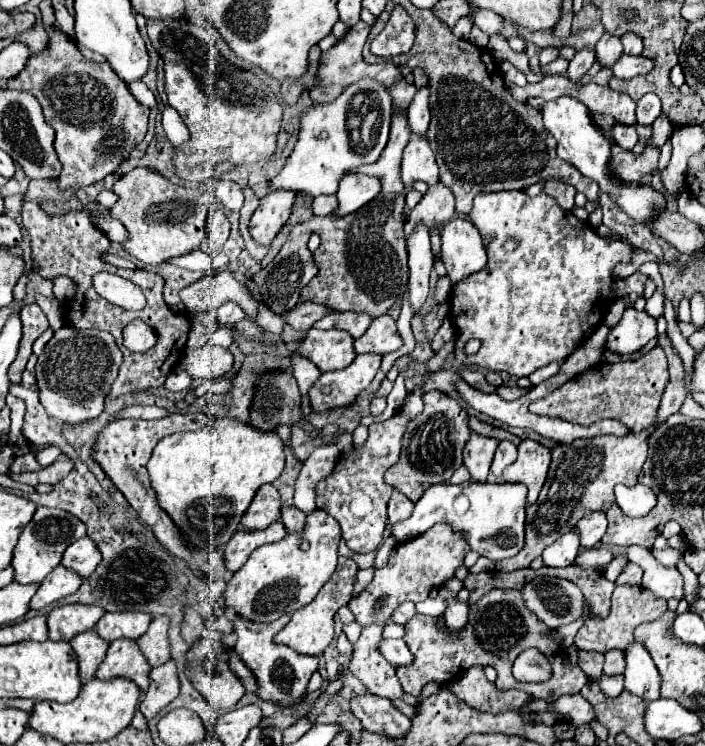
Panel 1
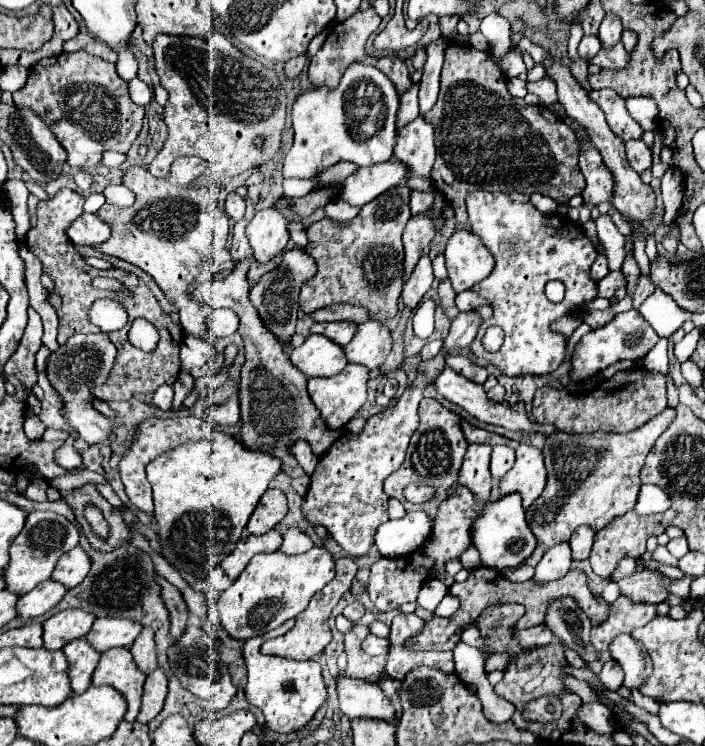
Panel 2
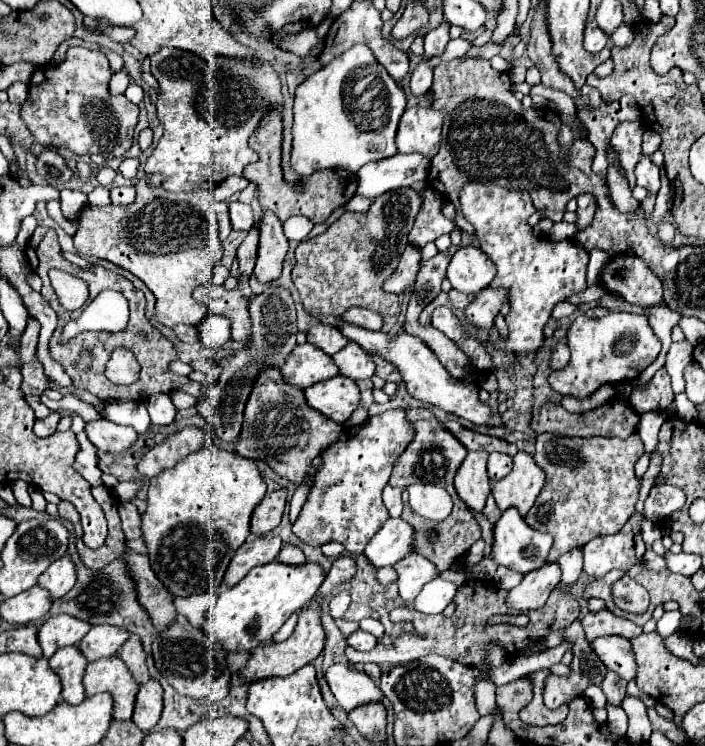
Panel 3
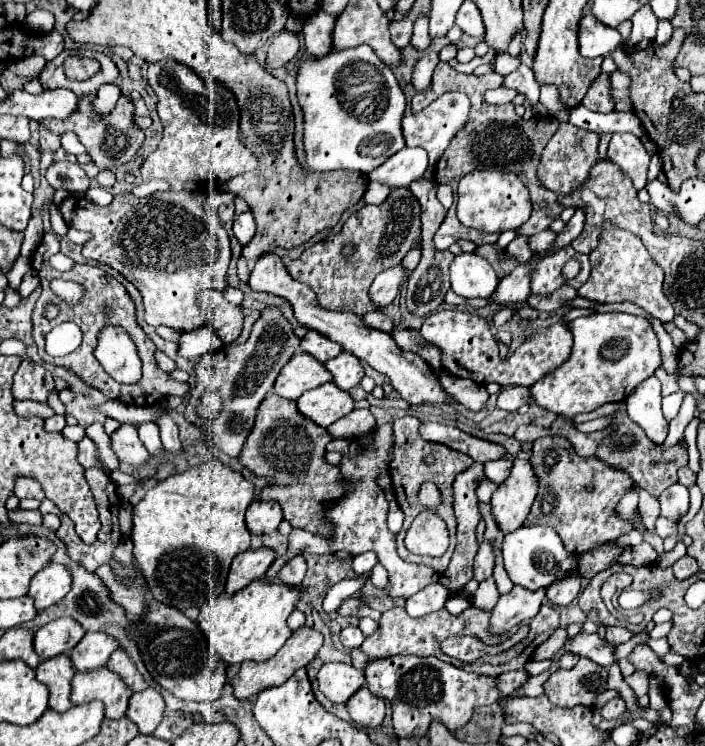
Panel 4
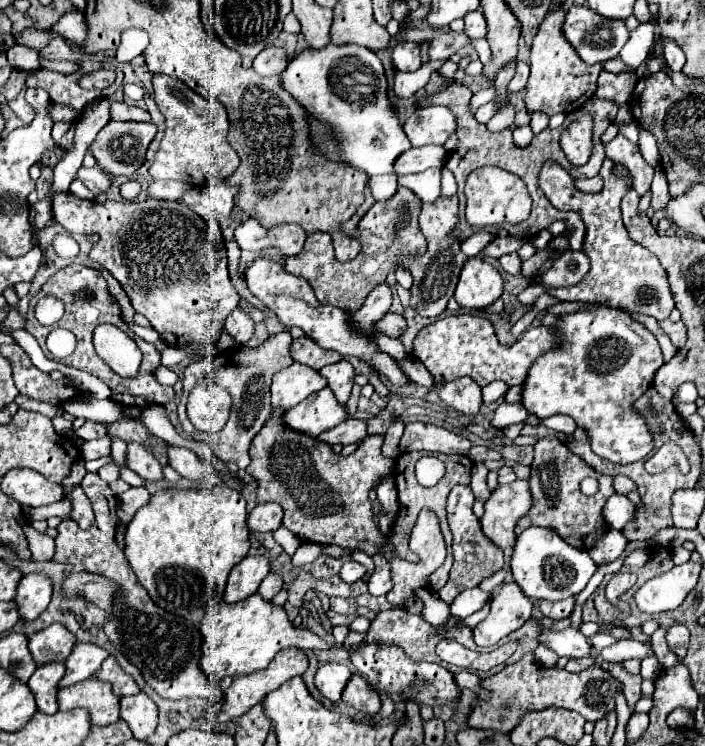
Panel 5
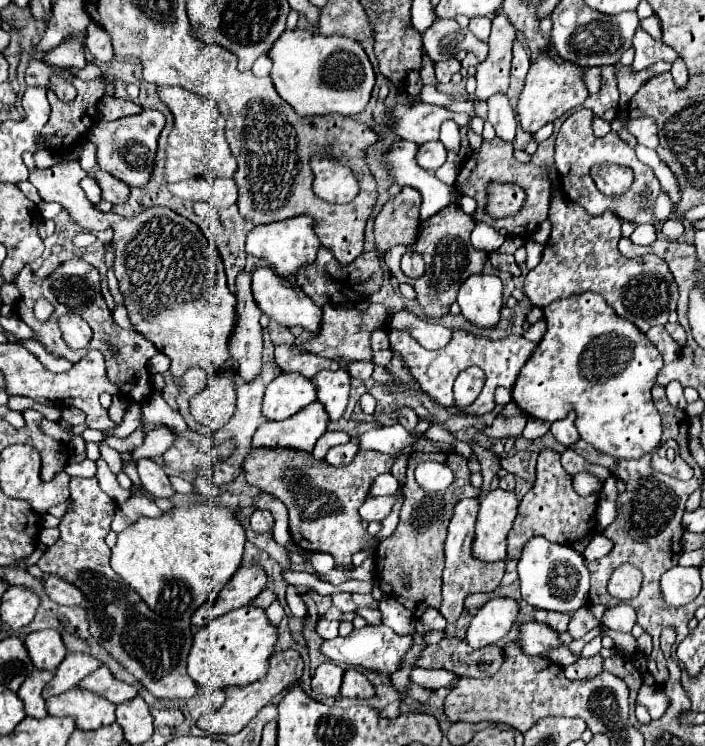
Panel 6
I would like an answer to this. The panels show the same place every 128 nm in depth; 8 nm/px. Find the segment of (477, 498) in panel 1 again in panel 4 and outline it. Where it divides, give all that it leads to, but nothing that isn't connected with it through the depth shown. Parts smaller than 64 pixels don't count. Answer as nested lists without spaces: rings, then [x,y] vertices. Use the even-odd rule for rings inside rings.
[[[390,502],[390,512],[388,512],[388,530],[394,532],[394,534],[398,534],[400,528],[402,528],[402,520],[404,520],[402,510],[400,510],[398,506],[394,506],[394,502]],[[520,526],[516,532],[504,534],[502,554],[510,580],[530,590],[548,586],[552,584],[552,580],[558,580],[558,576],[564,576],[570,570],[578,568],[578,556],[564,552],[560,536],[548,526]],[[364,552],[364,554],[354,556],[352,568],[354,568],[354,572],[356,572],[356,574],[364,574],[364,572],[370,572],[376,564],[378,564],[376,554],[374,554],[374,552]]]

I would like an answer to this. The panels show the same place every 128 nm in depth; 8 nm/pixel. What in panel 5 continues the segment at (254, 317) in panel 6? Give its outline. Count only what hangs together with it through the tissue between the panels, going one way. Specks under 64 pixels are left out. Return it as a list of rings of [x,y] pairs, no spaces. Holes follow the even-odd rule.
[[[234,308],[234,310],[228,314],[224,328],[228,330],[228,334],[234,336],[236,346],[246,346],[248,338],[250,338],[252,332],[254,332],[254,320],[252,320],[246,312],[242,312],[240,308]]]

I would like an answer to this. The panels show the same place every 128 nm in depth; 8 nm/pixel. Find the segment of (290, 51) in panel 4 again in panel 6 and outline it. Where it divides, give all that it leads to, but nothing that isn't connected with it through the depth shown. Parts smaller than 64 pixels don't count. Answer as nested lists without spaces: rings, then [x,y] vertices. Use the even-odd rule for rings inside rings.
[[[260,56],[256,62],[254,62],[254,68],[252,68],[252,72],[256,74],[256,76],[268,76],[270,74],[270,70],[272,70],[272,60],[268,60],[270,56]]]

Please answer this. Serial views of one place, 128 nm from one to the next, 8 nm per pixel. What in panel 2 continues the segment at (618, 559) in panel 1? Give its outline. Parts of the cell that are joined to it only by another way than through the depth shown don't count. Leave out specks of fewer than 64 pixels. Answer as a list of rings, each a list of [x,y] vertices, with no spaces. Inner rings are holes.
[[[625,557],[623,558],[617,568],[611,575],[611,579],[618,581],[644,569],[644,564],[641,560],[636,560],[633,558]]]

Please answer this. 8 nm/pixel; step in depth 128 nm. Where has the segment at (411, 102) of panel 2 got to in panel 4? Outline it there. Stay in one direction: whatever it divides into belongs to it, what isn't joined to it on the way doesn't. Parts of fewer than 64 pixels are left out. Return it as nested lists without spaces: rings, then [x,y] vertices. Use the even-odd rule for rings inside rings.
[[[426,52],[418,64],[414,66],[414,72],[412,72],[412,86],[416,92],[422,92],[426,88],[430,88],[432,84],[432,72],[438,64],[438,52]]]

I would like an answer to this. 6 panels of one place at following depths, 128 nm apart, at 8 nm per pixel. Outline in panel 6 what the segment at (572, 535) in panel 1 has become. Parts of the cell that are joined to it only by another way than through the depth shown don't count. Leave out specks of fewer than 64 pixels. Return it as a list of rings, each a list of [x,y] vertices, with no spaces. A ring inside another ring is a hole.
[[[498,596],[490,600],[474,614],[466,630],[468,644],[472,648],[484,648],[484,646],[496,644],[514,626],[514,622],[518,620],[518,612],[520,612],[520,606],[510,596]]]

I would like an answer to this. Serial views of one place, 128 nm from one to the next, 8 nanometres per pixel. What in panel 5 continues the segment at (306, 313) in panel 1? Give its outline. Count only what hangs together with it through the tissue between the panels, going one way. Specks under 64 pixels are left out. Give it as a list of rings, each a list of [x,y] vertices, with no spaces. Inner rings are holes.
[[[392,312],[384,314],[384,316],[374,324],[374,330],[376,330],[376,332],[382,332],[382,334],[386,334],[386,336],[390,336],[390,338],[398,338],[398,336],[404,332],[404,328],[406,328],[404,316],[402,316],[402,314],[392,314]]]

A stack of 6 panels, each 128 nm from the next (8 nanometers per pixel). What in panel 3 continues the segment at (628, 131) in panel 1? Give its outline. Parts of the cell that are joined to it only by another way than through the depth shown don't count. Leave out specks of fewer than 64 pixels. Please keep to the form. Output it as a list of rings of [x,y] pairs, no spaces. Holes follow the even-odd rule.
[[[640,154],[640,160],[634,168],[636,174],[636,184],[644,186],[650,192],[658,192],[660,188],[660,174],[658,174],[658,166],[650,160],[650,156]]]

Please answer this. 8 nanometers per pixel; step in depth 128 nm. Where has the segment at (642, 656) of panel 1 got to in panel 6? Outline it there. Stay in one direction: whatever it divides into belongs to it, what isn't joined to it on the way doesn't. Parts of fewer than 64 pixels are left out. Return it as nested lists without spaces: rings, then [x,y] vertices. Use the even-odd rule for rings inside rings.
[[[542,622],[524,624],[520,632],[520,642],[522,642],[522,650],[530,656],[546,656],[552,648],[564,644],[560,640],[560,632],[556,632],[554,628]]]

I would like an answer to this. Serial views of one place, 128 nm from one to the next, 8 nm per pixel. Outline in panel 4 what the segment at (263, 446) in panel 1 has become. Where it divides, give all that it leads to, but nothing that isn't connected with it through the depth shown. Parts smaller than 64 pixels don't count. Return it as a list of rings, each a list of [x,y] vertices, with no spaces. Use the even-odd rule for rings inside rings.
[[[218,460],[192,466],[180,474],[160,480],[154,488],[150,488],[134,506],[134,528],[130,538],[134,542],[136,564],[150,586],[152,598],[178,610],[186,610],[192,604],[220,596],[224,592],[230,562],[236,554],[250,548],[250,532],[246,528],[244,514],[254,498],[254,484],[246,480],[242,472],[230,470]]]

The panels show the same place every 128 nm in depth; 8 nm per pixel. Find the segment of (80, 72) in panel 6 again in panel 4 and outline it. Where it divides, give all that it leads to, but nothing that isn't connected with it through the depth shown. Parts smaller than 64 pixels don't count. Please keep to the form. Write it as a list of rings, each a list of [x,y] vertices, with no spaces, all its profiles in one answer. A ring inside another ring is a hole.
[[[28,56],[24,60],[14,60],[12,64],[8,64],[8,68],[12,68],[12,72],[20,78],[38,78],[44,70],[44,64],[46,60],[42,56]]]

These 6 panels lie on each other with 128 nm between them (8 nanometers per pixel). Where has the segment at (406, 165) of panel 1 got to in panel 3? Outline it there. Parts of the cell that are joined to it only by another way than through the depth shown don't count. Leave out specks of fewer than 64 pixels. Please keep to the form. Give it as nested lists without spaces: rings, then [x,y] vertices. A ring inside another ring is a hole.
[[[412,106],[400,118],[396,132],[396,146],[402,154],[418,152],[424,158],[434,158],[440,148],[444,112],[428,106]]]

